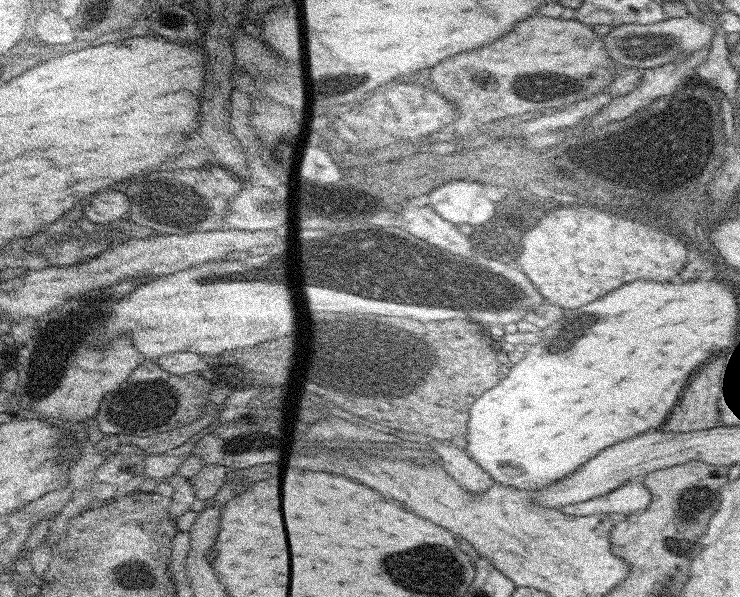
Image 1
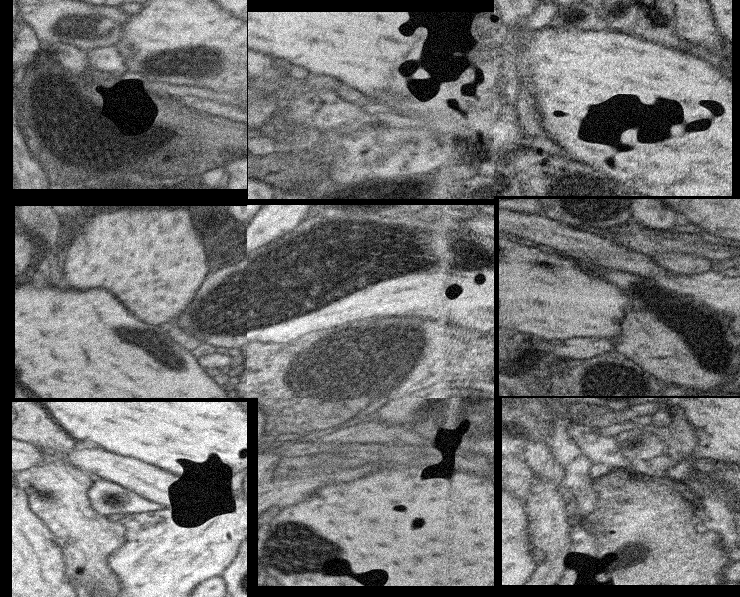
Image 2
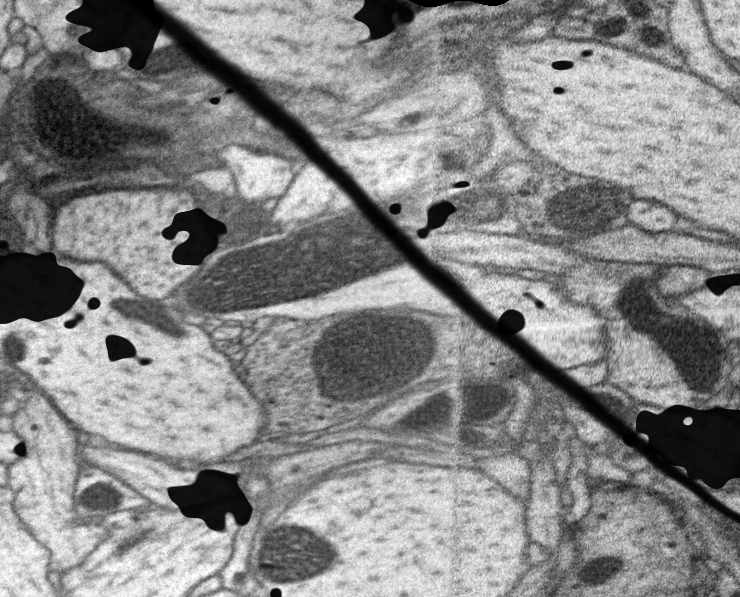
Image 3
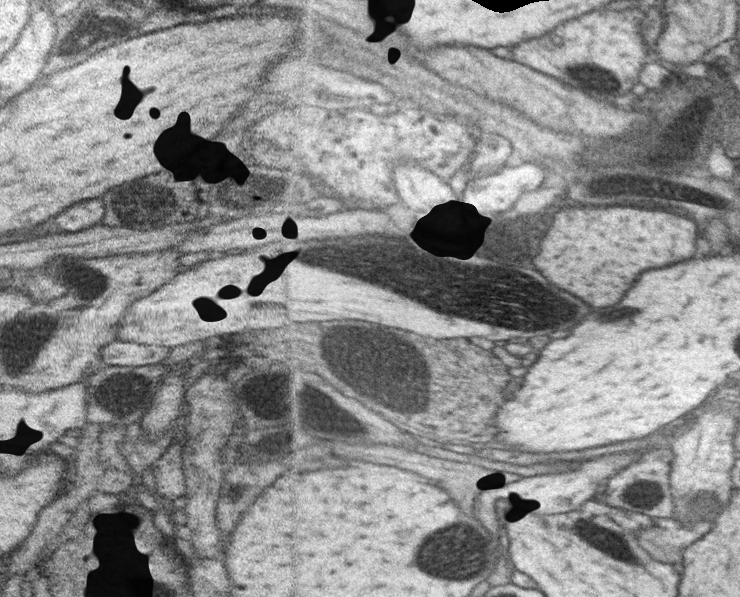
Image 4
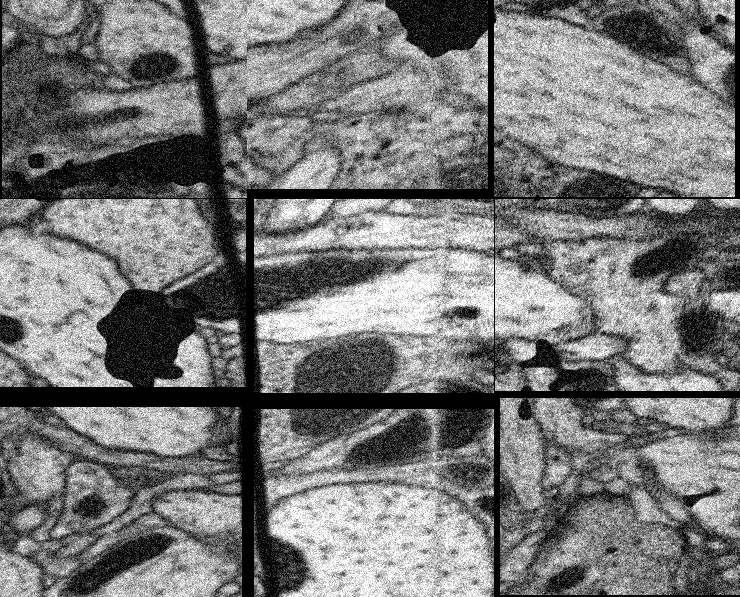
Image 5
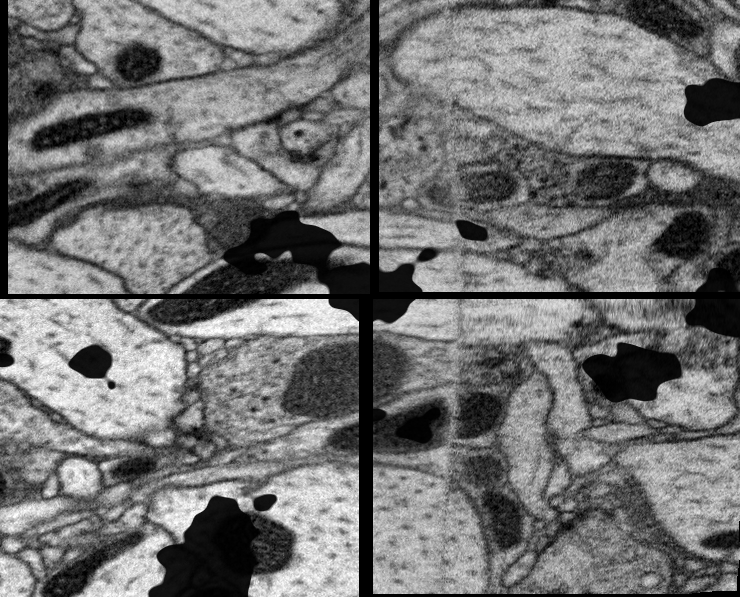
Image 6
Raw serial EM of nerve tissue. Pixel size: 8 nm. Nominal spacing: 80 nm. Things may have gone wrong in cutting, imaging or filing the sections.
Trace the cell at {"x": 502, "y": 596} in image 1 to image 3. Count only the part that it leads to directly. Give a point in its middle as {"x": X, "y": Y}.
{"x": 236, "y": 577}

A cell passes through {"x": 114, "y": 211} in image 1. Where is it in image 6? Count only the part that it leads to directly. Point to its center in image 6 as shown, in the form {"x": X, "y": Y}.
{"x": 670, "y": 177}

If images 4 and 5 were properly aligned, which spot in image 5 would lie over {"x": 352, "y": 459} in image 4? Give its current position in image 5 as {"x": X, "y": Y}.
{"x": 377, "y": 479}

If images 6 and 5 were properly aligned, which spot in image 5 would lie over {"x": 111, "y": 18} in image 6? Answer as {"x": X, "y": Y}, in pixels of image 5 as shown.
{"x": 121, "y": 20}

